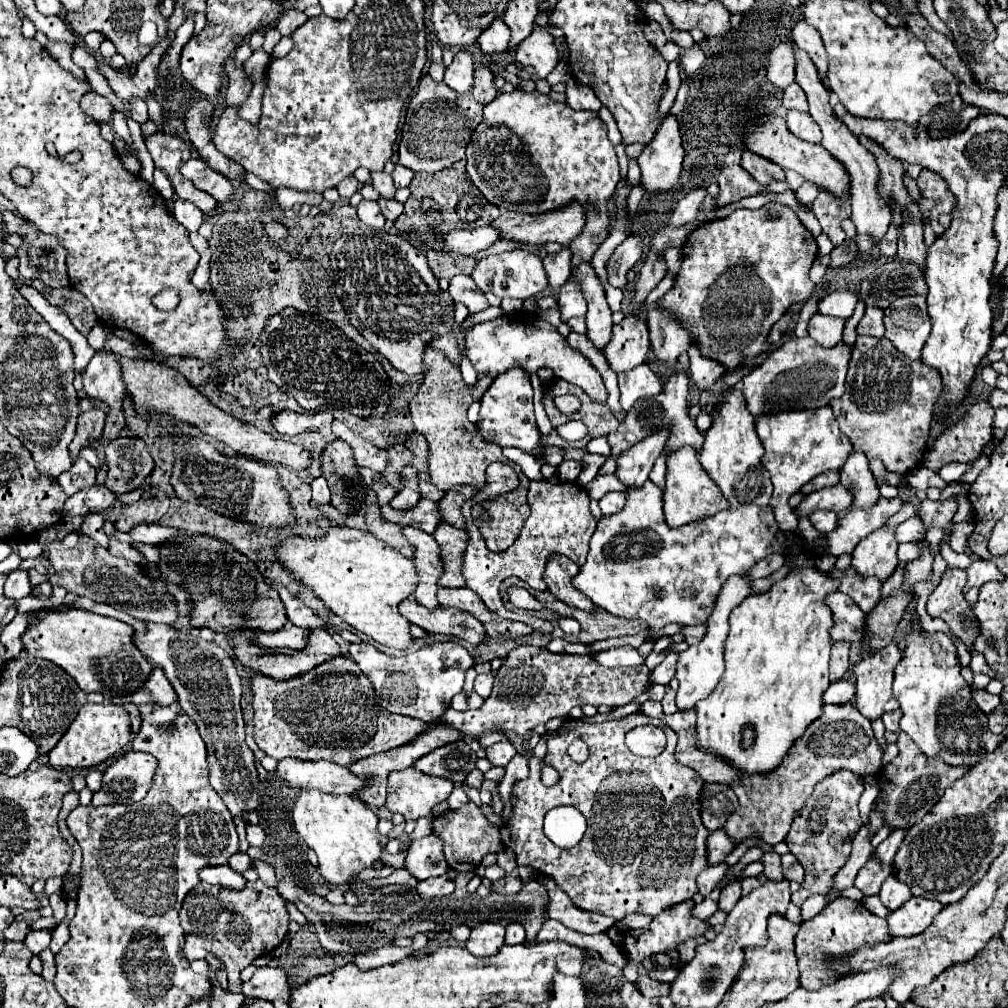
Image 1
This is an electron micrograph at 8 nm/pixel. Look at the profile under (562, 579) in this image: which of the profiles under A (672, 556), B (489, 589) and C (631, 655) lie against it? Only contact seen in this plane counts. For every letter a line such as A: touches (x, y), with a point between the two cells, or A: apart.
A: touches (581, 591)
B: touches (546, 562)
C: apart

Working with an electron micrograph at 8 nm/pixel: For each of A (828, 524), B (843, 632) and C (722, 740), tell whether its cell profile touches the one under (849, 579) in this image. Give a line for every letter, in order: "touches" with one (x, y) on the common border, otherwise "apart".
A: apart
B: touches (853, 601)
C: touches (835, 579)

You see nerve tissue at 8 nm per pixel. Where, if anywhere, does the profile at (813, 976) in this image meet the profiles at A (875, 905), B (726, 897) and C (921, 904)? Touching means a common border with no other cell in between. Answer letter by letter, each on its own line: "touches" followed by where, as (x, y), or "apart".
A: touches (871, 912)
B: apart
C: touches (888, 928)

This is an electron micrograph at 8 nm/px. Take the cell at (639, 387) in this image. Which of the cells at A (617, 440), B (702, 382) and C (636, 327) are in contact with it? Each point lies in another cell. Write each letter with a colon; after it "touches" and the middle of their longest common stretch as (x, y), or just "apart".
A: touches (647, 396)
B: apart
C: touches (632, 368)

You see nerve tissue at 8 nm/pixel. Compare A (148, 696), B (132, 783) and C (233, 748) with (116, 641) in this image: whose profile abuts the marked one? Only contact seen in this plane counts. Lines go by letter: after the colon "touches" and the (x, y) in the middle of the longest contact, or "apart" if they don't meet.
A: touches (144, 682)
B: apart
C: touches (102, 615)

